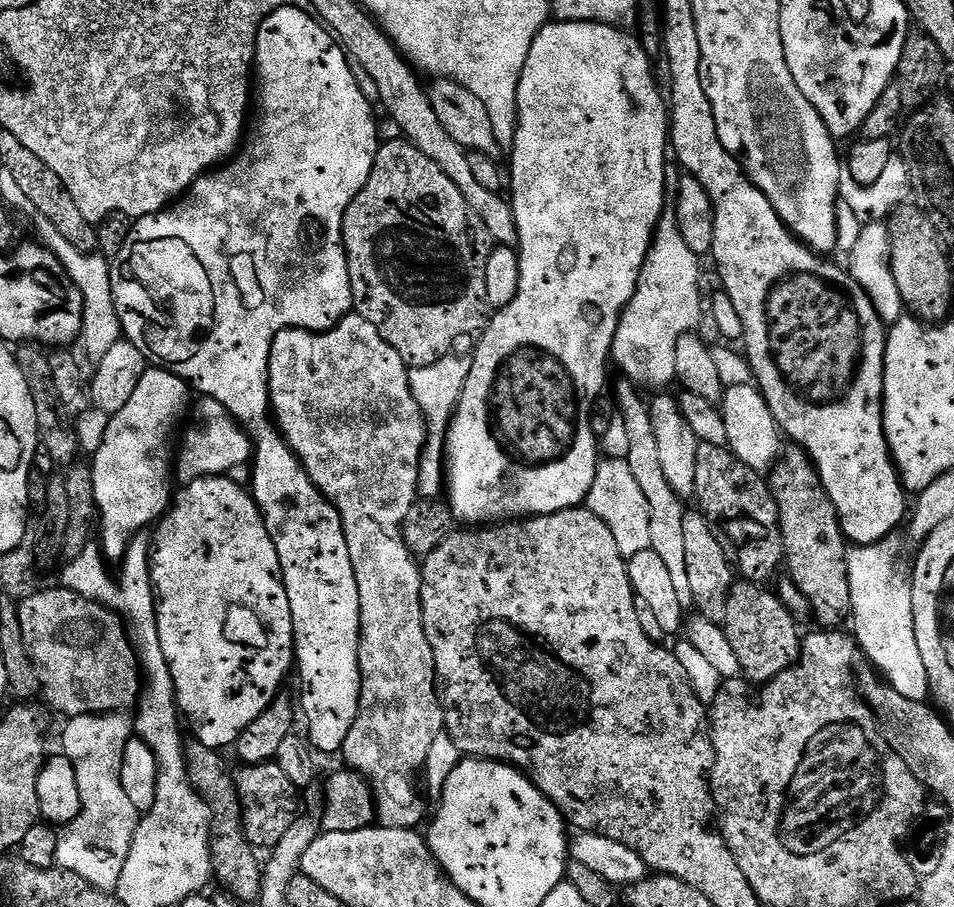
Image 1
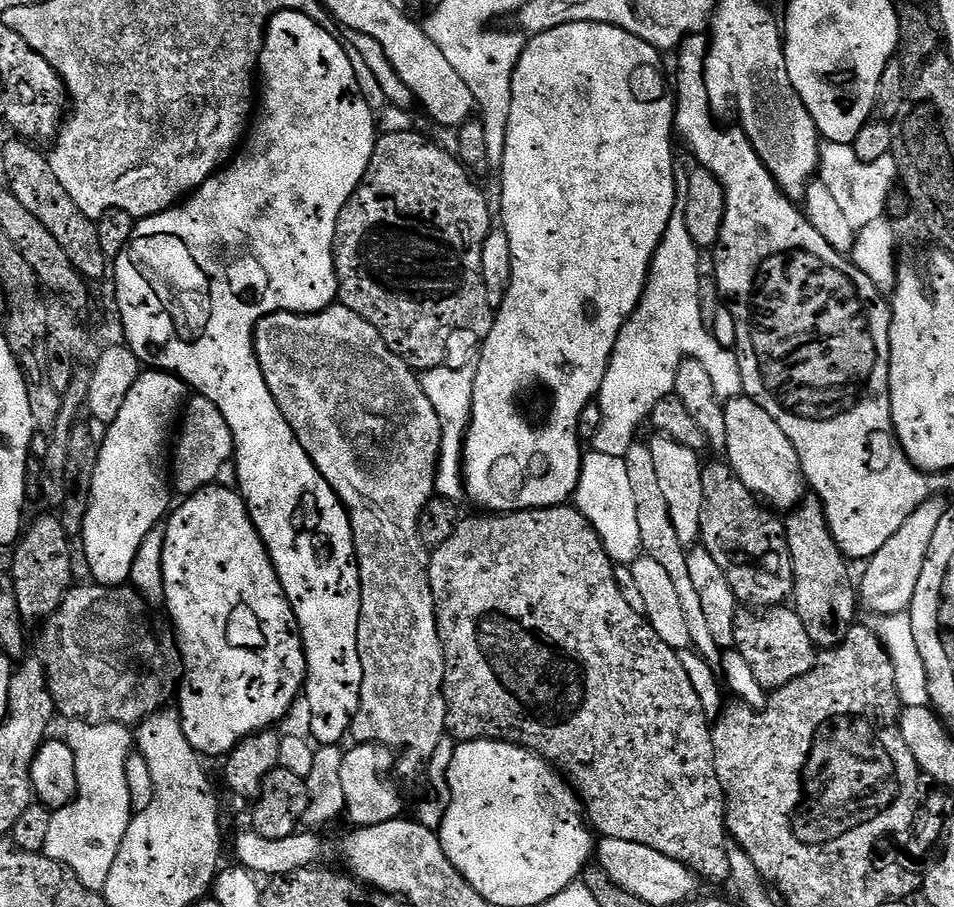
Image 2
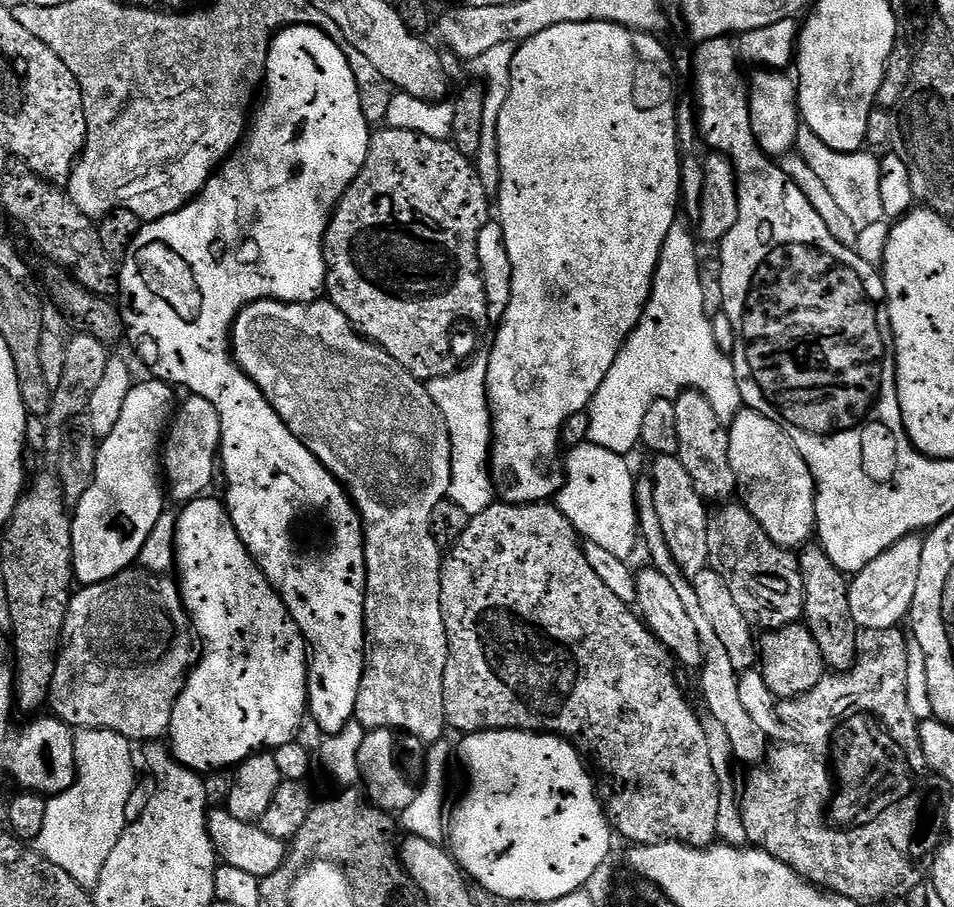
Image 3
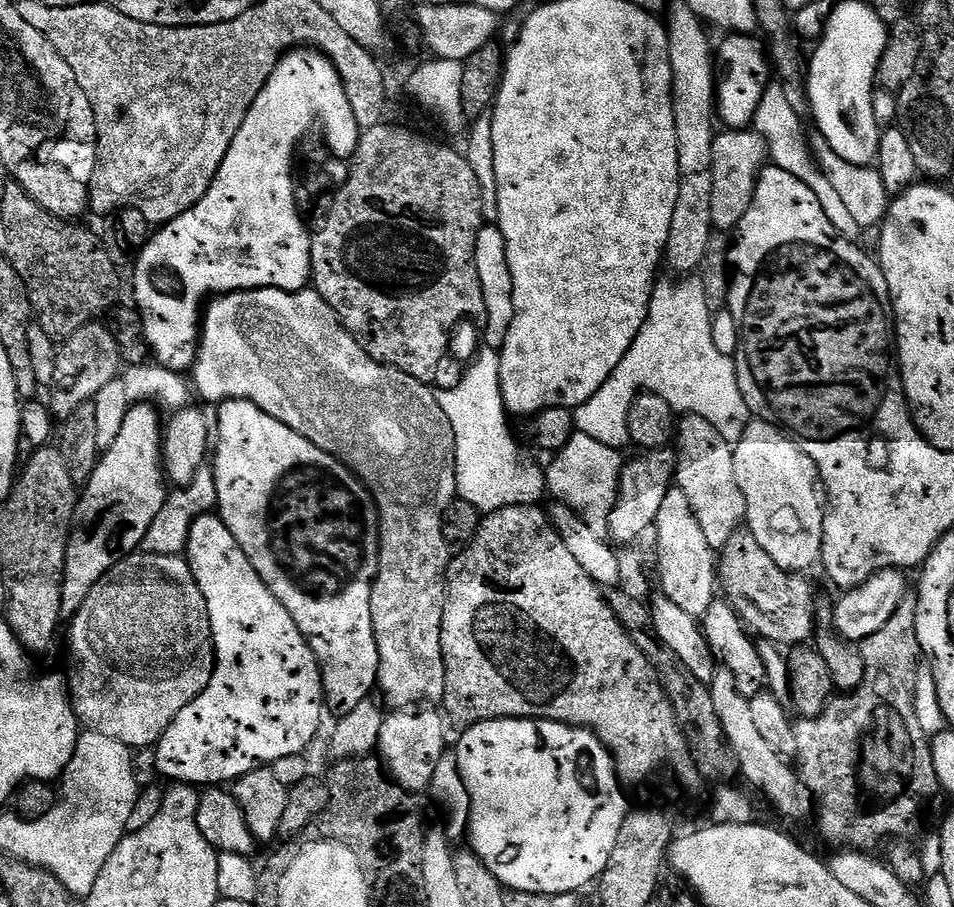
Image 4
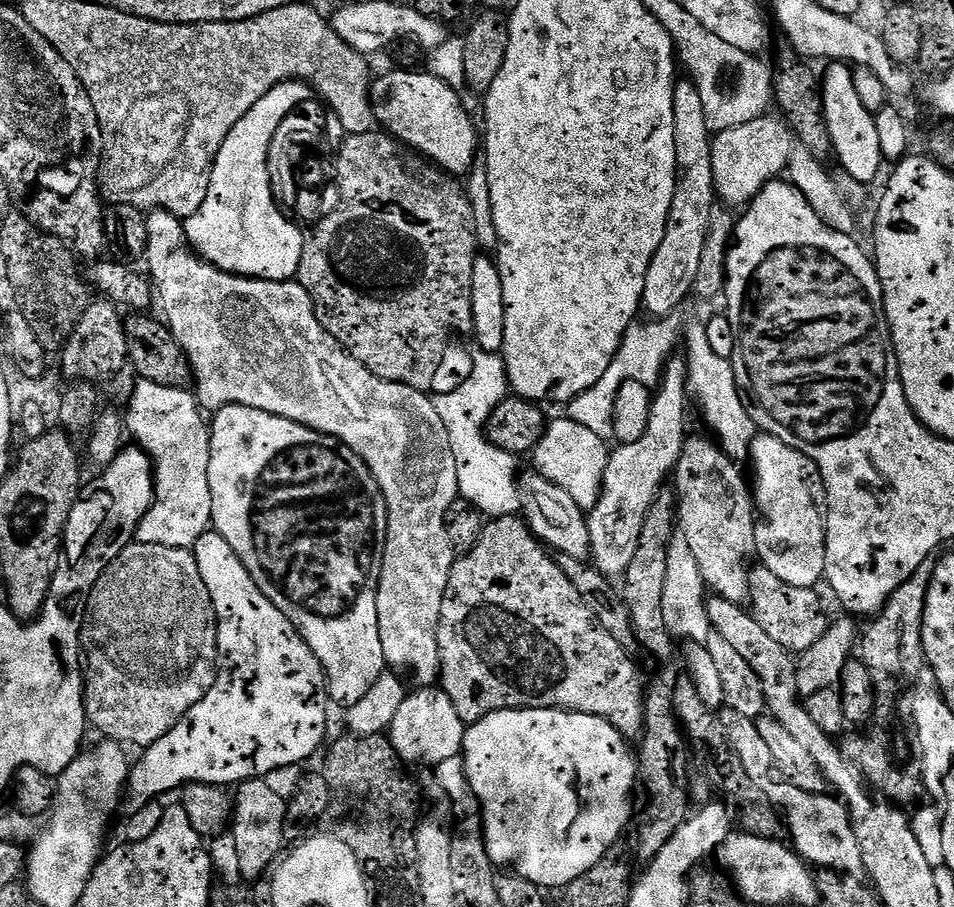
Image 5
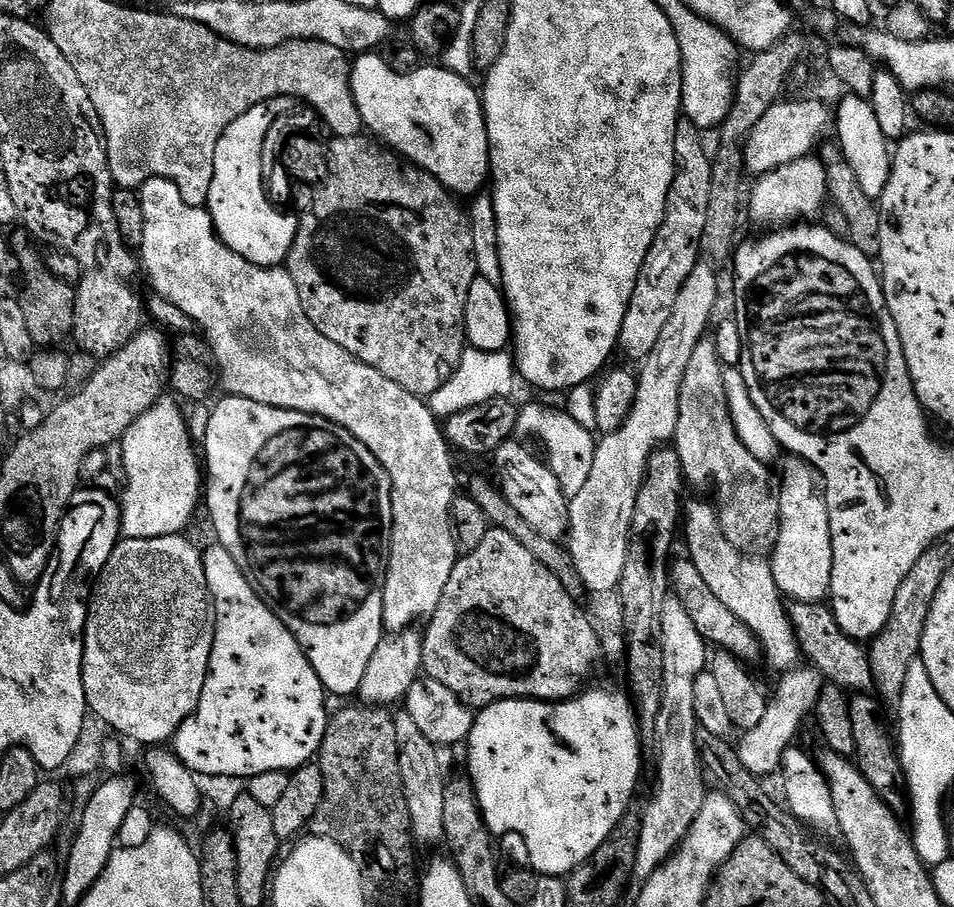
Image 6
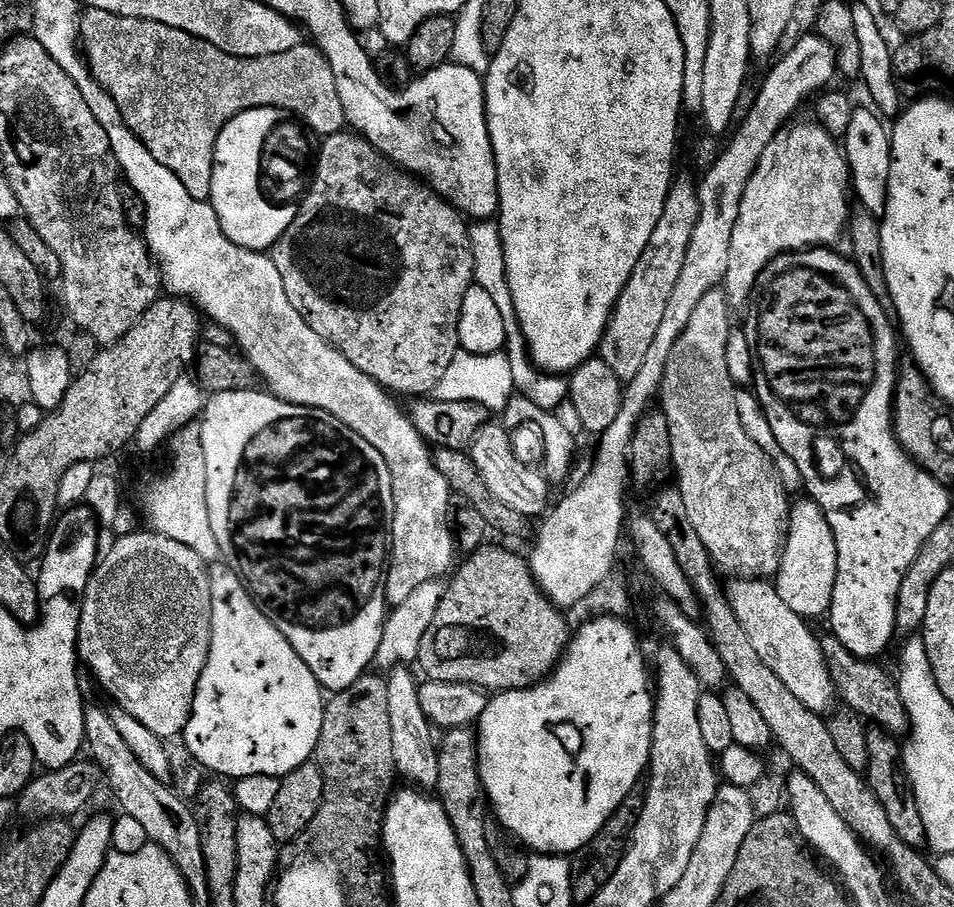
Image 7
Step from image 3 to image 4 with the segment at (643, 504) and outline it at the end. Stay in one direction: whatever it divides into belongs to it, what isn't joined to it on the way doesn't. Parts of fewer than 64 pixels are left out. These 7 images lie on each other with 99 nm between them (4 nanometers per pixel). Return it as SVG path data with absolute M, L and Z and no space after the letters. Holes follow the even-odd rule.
M723 666L717 667L711 685L712 697L714 698L714 711L718 714L718 722L726 730L726 738L730 746L734 746L734 754L740 763L740 776L748 779L756 788L764 791L764 796L785 816L788 820L804 820L814 812L814 797L812 791L805 786L800 779L799 771L792 768L787 759L762 738L762 733L757 729L756 723L750 714L748 705L749 697L738 694L734 686L734 674Z

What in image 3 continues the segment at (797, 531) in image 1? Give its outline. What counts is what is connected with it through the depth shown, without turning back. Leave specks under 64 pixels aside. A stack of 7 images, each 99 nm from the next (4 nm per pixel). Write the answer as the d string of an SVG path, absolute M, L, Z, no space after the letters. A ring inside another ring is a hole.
M812 542L798 552L802 586L804 587L804 619L818 650L822 650L825 669L836 674L849 672L856 664L856 637L858 629L854 614L850 614L849 577L830 562L819 543Z

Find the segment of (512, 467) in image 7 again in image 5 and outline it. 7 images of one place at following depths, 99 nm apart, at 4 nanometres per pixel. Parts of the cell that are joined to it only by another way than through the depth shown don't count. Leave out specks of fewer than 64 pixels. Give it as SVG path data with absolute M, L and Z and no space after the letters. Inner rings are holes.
M534 470L519 477L521 513L528 527L545 547L558 554L585 560L591 553L591 540L586 512L576 504L564 488L554 484Z

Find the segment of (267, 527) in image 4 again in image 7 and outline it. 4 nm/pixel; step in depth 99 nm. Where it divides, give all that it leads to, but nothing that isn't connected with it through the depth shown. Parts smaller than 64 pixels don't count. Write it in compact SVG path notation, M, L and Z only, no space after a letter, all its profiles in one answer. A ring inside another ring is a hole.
M267 390L215 393L205 403L199 425L206 458L206 506L210 510L210 527L214 530L214 538L218 538L221 557L228 567L239 572L241 580L248 585L248 591L271 613L278 630L288 639L290 646L294 646L298 658L310 666L321 688L335 694L354 686L373 667L386 619L384 585L394 530L394 490L386 458L382 458L366 438L358 438L350 426L338 422L338 418L326 410L291 404Z

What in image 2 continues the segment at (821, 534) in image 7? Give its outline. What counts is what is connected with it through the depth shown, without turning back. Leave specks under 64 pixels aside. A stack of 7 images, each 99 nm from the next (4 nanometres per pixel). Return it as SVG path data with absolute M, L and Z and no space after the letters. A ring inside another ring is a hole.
M743 394L724 404L726 414L726 463L742 478L742 482L769 509L791 510L804 499L806 481L800 470L798 454L782 434L782 426L758 406L750 397Z

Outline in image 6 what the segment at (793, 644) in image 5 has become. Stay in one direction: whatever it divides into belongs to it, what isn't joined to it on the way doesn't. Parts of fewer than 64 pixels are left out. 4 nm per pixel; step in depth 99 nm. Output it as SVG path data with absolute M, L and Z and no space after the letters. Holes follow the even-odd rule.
M792 602L787 605L788 617L796 631L796 637L800 643L800 651L803 659L811 667L817 668L820 675L829 684L837 684L838 687L852 694L864 694L873 687L874 673L869 653L864 652L857 641L851 640L838 626L831 607L823 603L802 604Z

